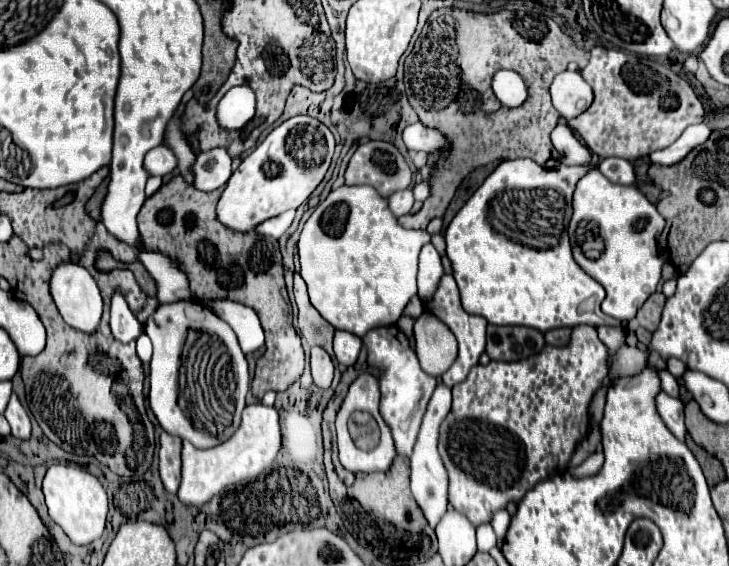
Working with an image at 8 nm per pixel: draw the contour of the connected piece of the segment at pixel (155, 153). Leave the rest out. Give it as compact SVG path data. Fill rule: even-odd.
M159 145L155 149L151 149L147 155L145 155L145 169L151 171L151 175L167 175L171 173L173 169L177 167L177 157L175 153L165 147L165 145Z

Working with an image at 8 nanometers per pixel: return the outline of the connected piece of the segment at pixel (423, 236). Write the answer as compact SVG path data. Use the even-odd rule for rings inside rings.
M341 185L339 189L333 189L307 219L299 237L301 277L307 283L311 305L335 329L349 331L357 337L363 337L375 327L397 323L409 299L417 295L417 257L429 239L431 235L427 231L403 229L389 211L387 201L373 187Z

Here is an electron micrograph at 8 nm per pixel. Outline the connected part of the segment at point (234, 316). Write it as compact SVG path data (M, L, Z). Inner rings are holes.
M217 299L213 301L213 313L231 325L243 353L253 353L263 347L263 329L251 307L231 299Z

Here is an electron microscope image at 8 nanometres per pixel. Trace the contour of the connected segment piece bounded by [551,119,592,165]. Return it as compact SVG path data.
M559 121L559 125L551 133L553 147L561 153L560 162L565 165L585 165L592 159L589 149L577 139L567 121Z

